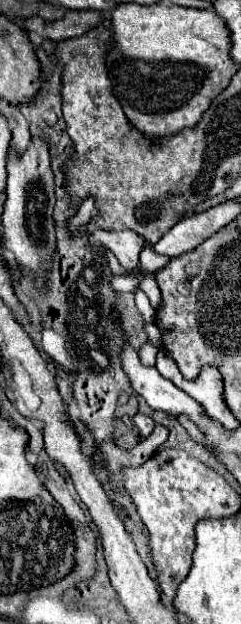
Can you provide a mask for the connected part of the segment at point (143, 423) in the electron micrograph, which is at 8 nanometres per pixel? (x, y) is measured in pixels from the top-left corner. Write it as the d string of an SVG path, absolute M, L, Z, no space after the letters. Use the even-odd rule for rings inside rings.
M136 414L134 416L134 422L136 422L136 426L138 426L138 430L140 430L142 436L148 436L154 430L154 426L156 426L154 418L150 418L146 414Z

